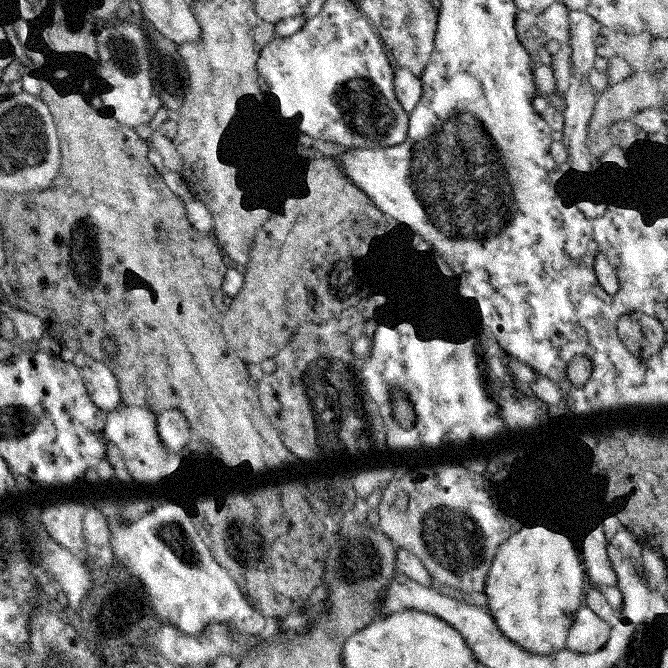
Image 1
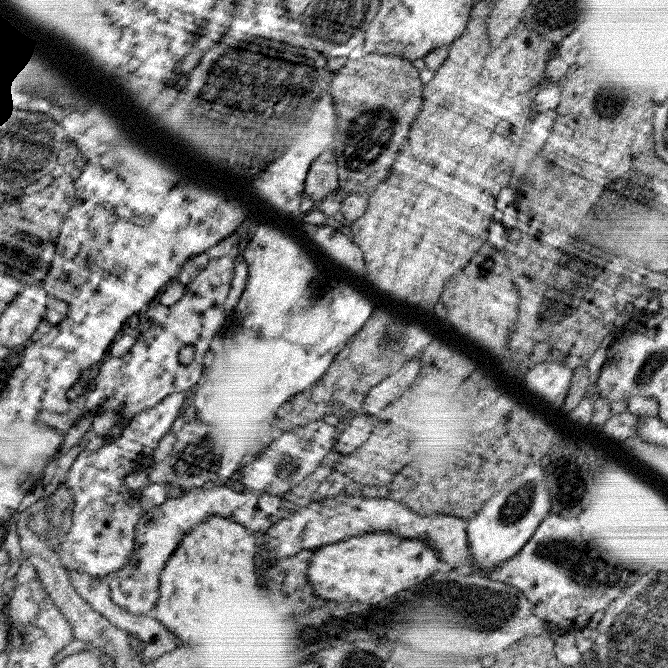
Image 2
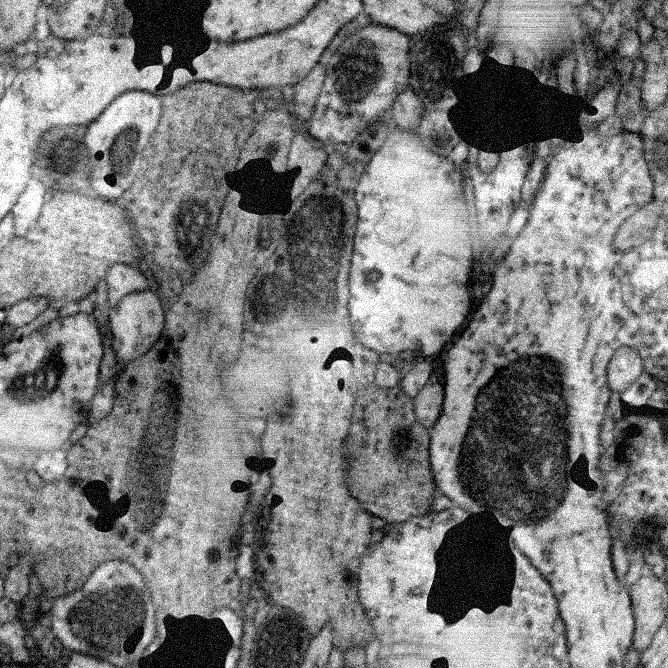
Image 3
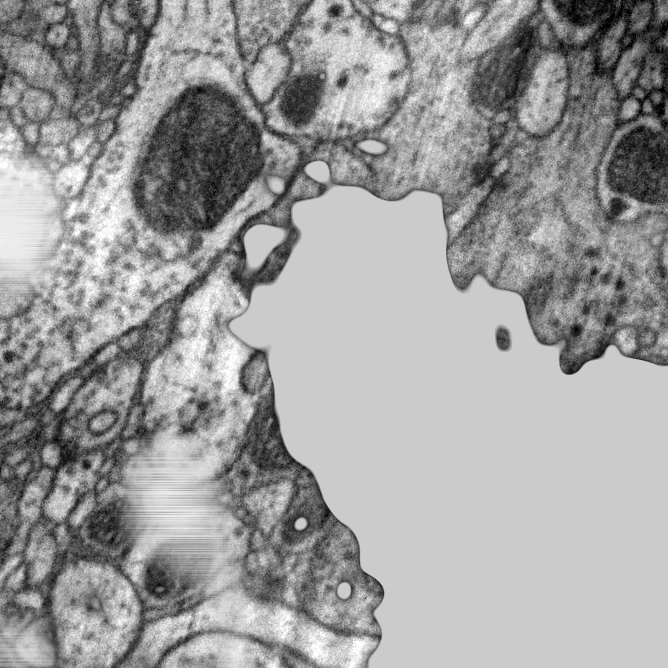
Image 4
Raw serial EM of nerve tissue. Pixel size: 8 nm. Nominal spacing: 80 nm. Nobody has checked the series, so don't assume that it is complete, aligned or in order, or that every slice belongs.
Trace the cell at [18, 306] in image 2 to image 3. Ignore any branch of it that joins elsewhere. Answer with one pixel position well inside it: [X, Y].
[658, 55]

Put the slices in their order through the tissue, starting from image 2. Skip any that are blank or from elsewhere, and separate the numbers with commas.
2, 3, 4, 1

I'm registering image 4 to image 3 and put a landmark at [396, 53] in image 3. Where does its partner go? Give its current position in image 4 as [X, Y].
[139, 565]

